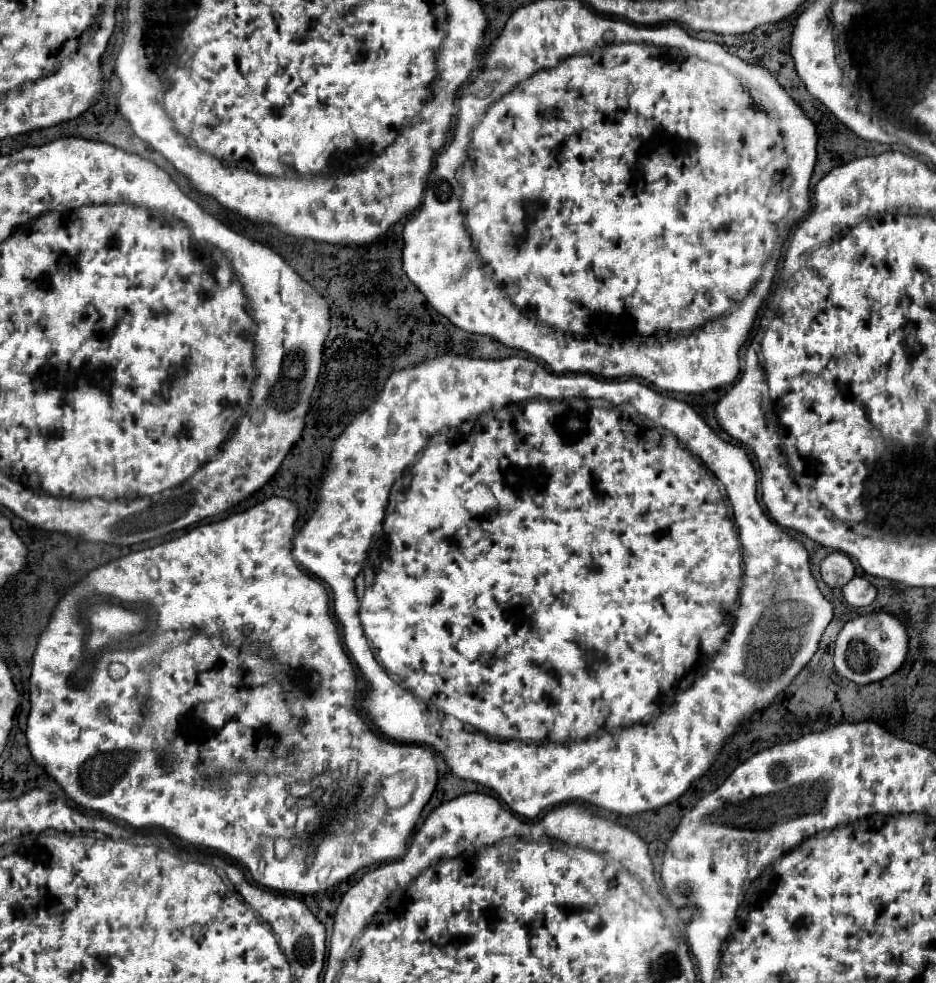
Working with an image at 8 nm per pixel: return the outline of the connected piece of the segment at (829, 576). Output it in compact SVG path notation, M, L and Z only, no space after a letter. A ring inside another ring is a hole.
M831 552L821 562L821 578L831 588L843 588L855 576L855 566L849 556L841 552Z

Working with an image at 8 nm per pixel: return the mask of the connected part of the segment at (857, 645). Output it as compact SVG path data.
M873 612L865 616L857 616L849 620L837 640L835 640L835 670L845 676L847 680L859 682L877 682L893 674L903 666L909 654L909 636L903 622L887 612Z

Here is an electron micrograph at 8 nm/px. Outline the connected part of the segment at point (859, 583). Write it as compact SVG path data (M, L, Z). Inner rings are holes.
M855 576L845 588L843 588L843 598L851 604L851 606L869 606L877 596L877 590L871 582L867 582L865 578Z

